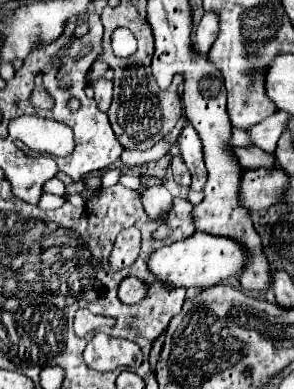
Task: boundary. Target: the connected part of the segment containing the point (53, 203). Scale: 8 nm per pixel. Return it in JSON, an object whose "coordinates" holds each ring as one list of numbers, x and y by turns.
{"coordinates":[[44,193,38,203,38,207,42,210,52,210,60,208,65,202,63,197]]}

